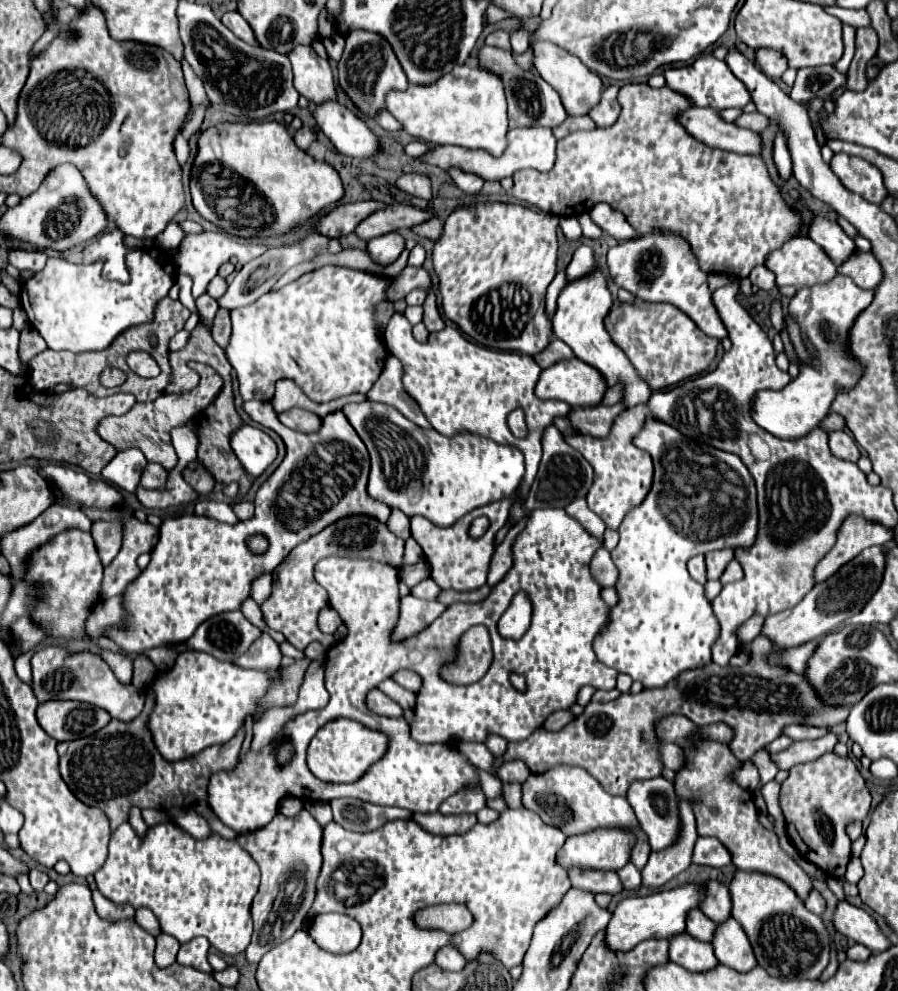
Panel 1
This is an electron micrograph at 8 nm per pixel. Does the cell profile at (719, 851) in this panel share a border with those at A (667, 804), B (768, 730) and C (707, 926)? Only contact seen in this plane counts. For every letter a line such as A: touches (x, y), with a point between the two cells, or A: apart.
A: apart
B: apart
C: apart

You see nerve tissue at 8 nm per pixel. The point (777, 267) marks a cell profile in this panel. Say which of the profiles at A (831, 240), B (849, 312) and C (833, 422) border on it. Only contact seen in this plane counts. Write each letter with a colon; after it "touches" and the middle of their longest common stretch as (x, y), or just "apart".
A: touches (823, 250)
B: touches (818, 284)
C: apart

